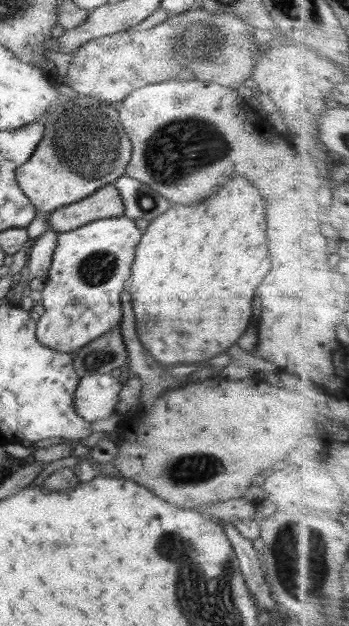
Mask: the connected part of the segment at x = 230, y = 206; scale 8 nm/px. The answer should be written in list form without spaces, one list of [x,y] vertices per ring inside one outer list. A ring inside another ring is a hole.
[[[236,175],[214,195],[196,204],[171,204],[142,232],[128,294],[138,339],[157,362],[169,367],[186,363],[202,365],[204,359],[226,353],[224,349],[242,337],[250,325],[256,289],[272,269],[266,241],[266,205],[260,191],[248,179]],[[214,341],[220,347],[218,351],[214,351]]]

